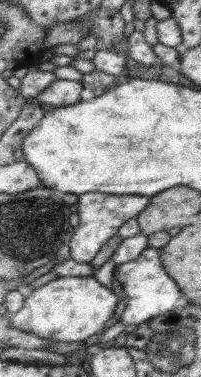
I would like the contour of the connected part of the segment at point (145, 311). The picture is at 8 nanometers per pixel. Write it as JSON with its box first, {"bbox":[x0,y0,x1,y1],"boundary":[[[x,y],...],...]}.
{"bbox":[114,247,183,326],"boundary":[[[148,247],[140,258],[117,265],[114,274],[123,284],[125,294],[128,296],[127,309],[122,316],[122,321],[126,325],[139,326],[176,309],[176,302],[183,296],[180,286],[168,276],[167,268],[164,266],[163,252],[159,248]]]}

